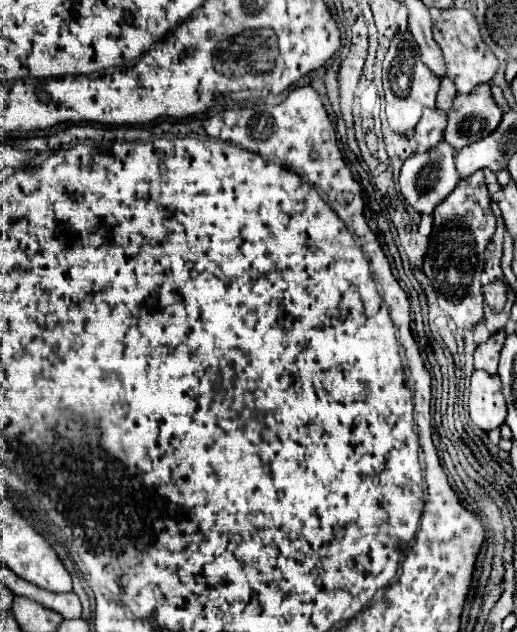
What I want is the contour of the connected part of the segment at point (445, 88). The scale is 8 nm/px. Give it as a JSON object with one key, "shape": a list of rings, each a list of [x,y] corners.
{"shape":[[[441,78],[441,86],[437,92],[437,108],[441,108],[443,112],[449,110],[455,96],[457,96],[457,90],[455,90],[453,82],[449,82],[449,78]]]}

